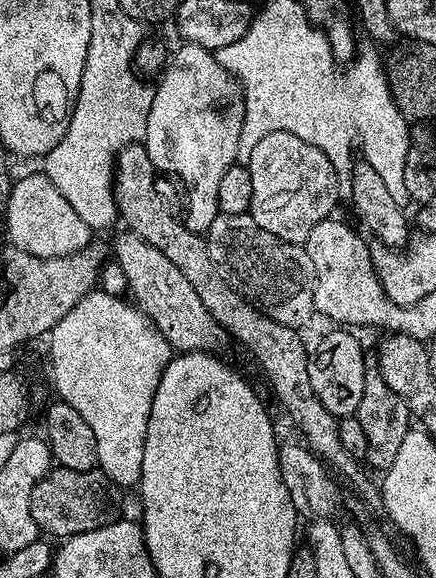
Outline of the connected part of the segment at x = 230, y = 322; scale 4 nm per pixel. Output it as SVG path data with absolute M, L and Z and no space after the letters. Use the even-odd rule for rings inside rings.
M144 142L127 145L117 155L116 167L113 173L113 191L117 202L118 216L124 221L124 226L133 231L147 245L155 245L163 257L167 257L191 281L195 293L199 293L199 301L207 305L207 309L219 321L219 325L234 340L245 343L247 350L253 354L255 362L261 366L273 395L285 406L287 414L293 418L295 426L301 430L300 438L304 440L310 451L318 459L324 461L330 468L339 470L345 474L345 479L366 499L375 505L381 503L381 493L376 482L372 483L361 472L362 464L347 449L343 449L343 440L339 437L338 416L327 413L323 401L315 394L315 388L311 385L311 373L309 372L310 348L305 348L301 340L302 332L295 327L279 325L267 313L259 310L253 302L245 298L237 288L226 281L225 275L211 261L209 244L198 232L192 231L185 226L180 218L173 216L171 208L165 204L163 196L157 192L157 178L159 172L153 166L151 157L147 153Z

